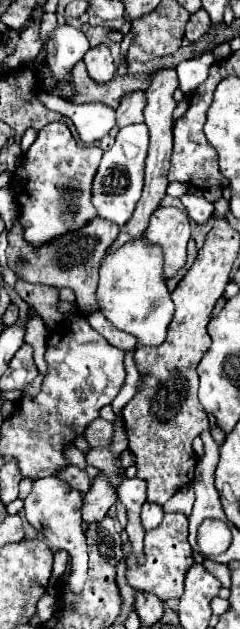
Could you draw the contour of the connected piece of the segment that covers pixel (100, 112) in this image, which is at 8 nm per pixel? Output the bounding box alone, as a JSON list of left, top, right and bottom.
[39,91,115,143]

